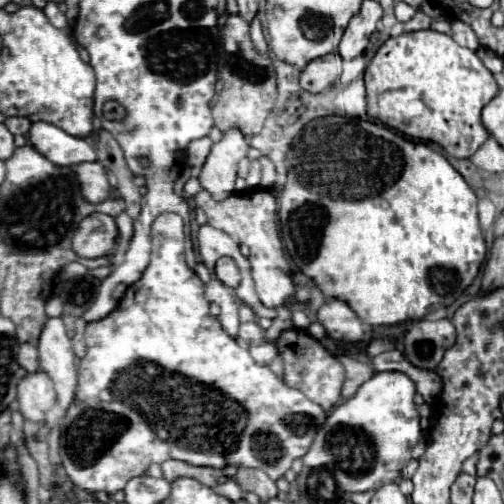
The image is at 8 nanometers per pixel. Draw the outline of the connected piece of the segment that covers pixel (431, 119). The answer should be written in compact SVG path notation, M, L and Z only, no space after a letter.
M413 31L389 37L373 55L365 69L367 113L387 127L421 141L441 145L447 155L457 159L471 157L489 137L481 123L481 109L497 95L498 86L491 72L481 63L476 51L457 45L449 35L437 31Z

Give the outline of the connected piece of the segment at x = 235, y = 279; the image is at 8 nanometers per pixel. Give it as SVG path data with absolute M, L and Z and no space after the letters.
M219 257L217 265L215 265L215 275L221 283L225 283L227 287L237 287L241 281L239 269L235 265L235 261L231 257Z

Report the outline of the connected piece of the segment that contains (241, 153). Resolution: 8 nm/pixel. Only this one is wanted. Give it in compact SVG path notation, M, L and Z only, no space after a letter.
M237 129L227 131L223 139L213 145L205 165L201 167L199 183L205 191L211 193L215 201L223 201L235 193L237 163L247 157L247 151L249 145Z

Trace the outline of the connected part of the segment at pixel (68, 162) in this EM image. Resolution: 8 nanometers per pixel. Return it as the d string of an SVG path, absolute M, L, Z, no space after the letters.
M37 121L31 125L29 129L29 143L49 161L53 161L55 165L61 167L71 167L71 165L79 165L85 161L95 161L95 149L91 147L91 143L87 139L79 139L73 137L69 133L65 133L63 129L45 123L45 121Z

